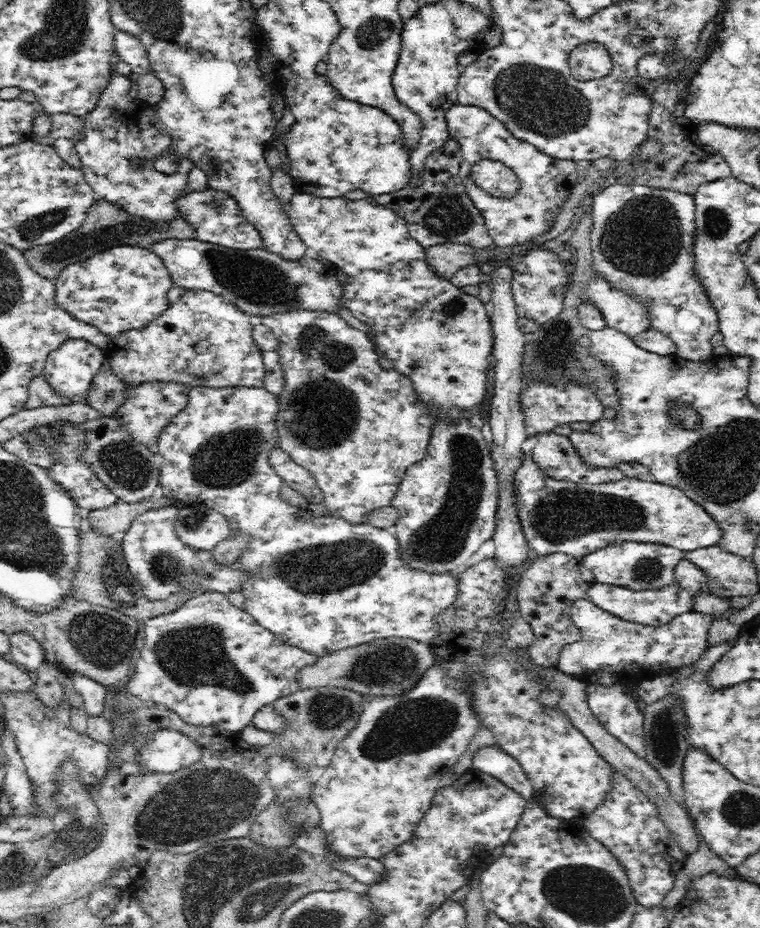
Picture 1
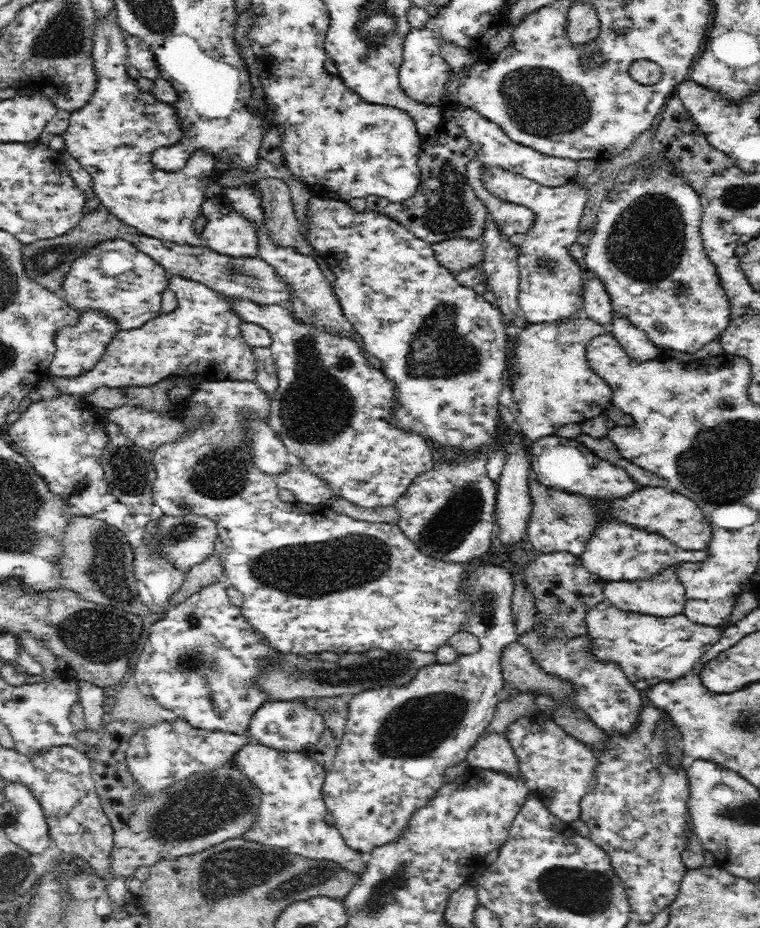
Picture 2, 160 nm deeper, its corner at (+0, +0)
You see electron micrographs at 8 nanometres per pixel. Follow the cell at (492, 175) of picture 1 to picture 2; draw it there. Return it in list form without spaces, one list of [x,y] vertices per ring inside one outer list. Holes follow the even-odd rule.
[[[490,164],[481,166],[480,182],[481,186],[492,194],[492,197],[496,197],[502,203],[518,203],[526,206],[537,217],[535,226],[526,235],[517,239],[519,241],[518,302],[522,315],[527,318],[529,324],[550,323],[570,318],[571,315],[581,310],[583,302],[581,284],[584,282],[582,276],[585,274],[585,270],[582,263],[570,256],[569,247],[574,244],[578,234],[582,211],[588,200],[587,190],[573,182],[560,187],[548,187],[530,180],[518,171]]]

